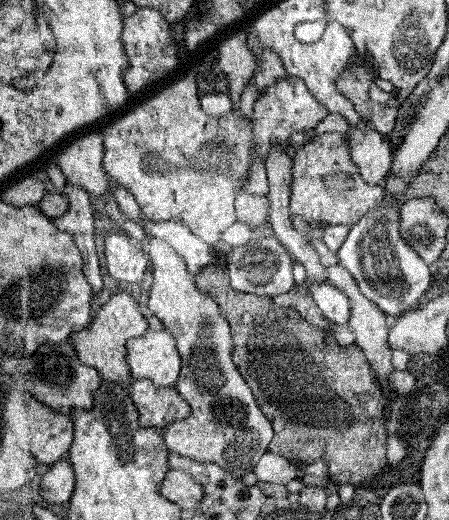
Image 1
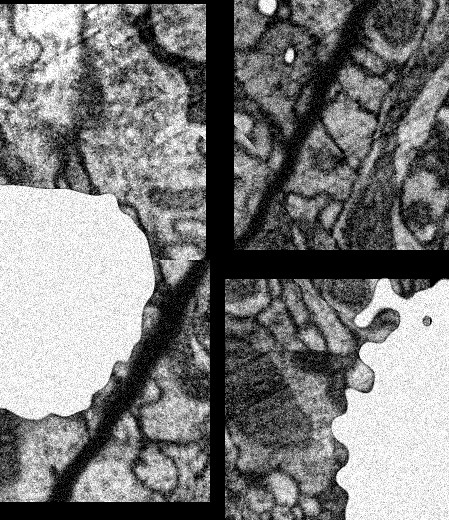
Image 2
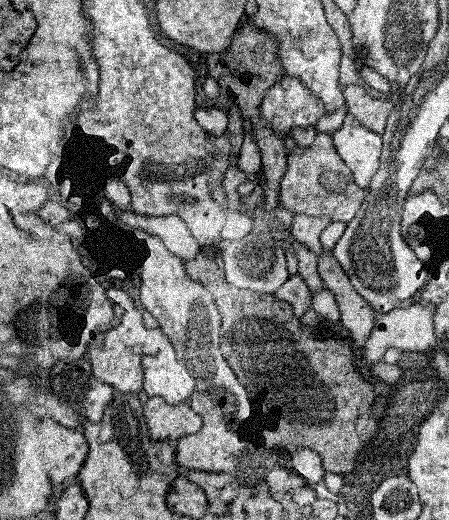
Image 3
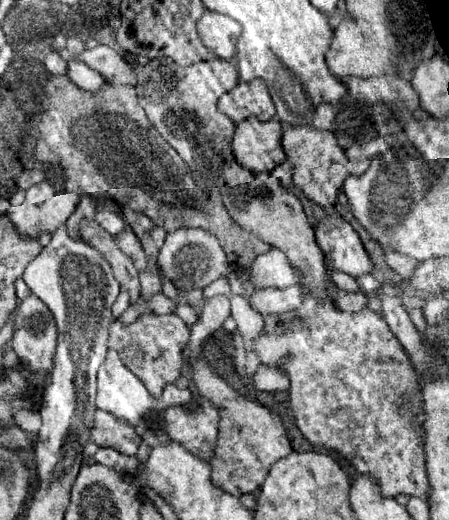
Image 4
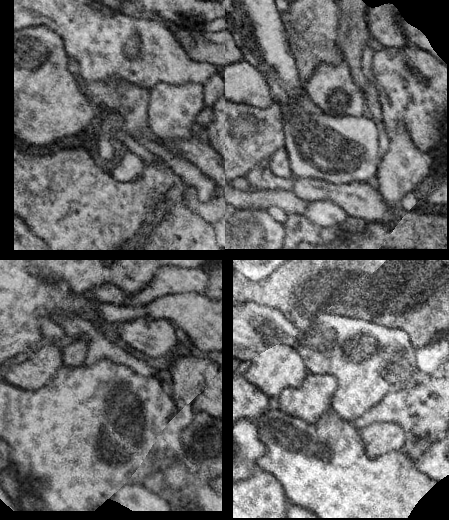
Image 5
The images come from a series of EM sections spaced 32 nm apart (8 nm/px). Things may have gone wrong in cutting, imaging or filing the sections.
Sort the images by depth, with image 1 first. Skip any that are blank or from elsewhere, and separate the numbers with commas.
1, 5, 3, 2, 4

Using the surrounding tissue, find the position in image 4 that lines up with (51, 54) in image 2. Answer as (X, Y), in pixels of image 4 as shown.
(447, 441)

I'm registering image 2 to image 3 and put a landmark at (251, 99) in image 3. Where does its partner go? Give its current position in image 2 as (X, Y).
(283, 101)

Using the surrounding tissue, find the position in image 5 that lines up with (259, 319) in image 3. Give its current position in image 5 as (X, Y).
(302, 281)

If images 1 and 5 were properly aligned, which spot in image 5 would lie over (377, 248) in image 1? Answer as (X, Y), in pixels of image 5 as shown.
(317, 142)

